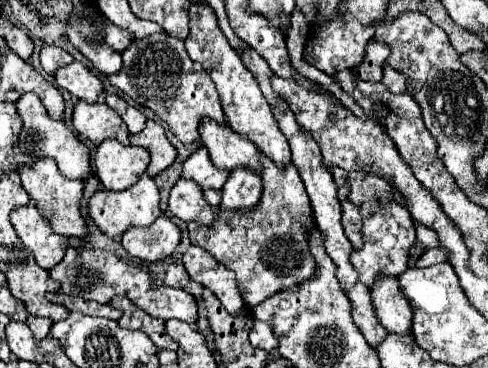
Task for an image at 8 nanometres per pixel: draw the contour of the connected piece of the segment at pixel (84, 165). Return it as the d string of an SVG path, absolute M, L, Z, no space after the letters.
M26 93L24 97L20 97L20 101L16 103L18 115L22 119L22 131L20 131L20 149L22 153L30 155L32 159L42 159L42 157L52 157L58 163L58 169L62 175L70 177L70 179L86 179L90 175L90 151L88 147L64 125L64 121L56 121L52 117L48 117L42 101L34 95L34 93Z

